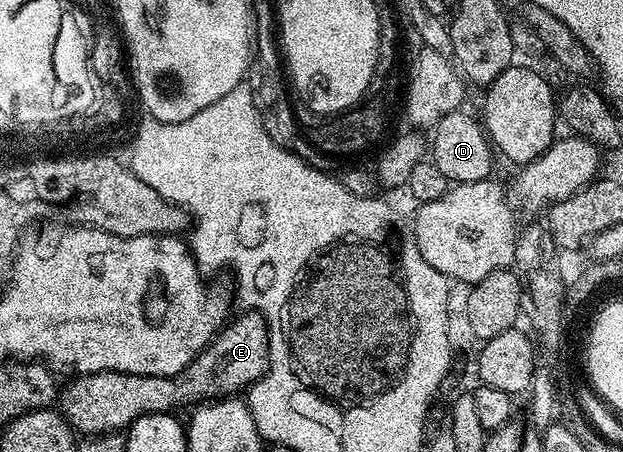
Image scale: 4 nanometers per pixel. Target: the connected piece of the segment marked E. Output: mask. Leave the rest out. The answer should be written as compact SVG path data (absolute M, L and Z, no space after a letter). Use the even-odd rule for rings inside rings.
M258 311L250 312L232 316L211 338L210 345L176 377L142 377L128 373L79 375L62 386L58 408L76 434L115 435L146 413L171 413L179 411L175 409L182 405L195 407L212 399L242 394L266 375L271 363L268 318Z

